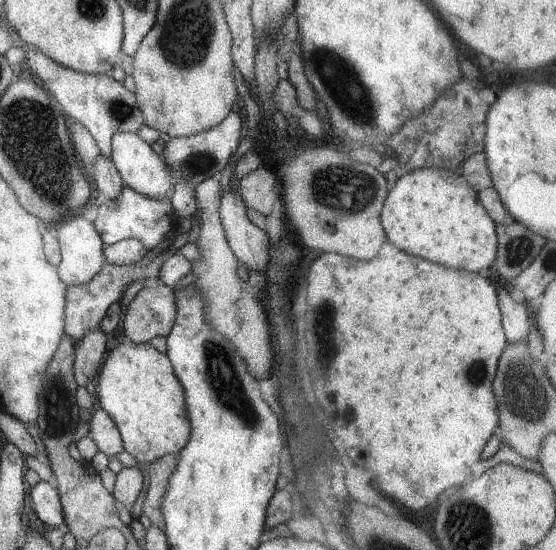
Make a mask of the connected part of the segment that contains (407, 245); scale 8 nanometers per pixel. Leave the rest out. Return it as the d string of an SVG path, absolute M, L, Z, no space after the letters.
M417 168L408 173L400 173L391 190L387 191L380 212L381 226L395 248L429 260L439 266L479 272L489 267L495 258L495 224L478 200L477 191L463 178L459 171L440 168Z

